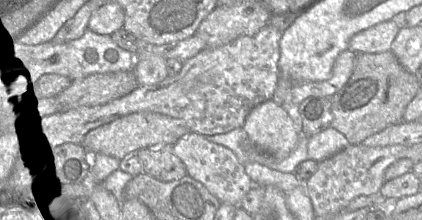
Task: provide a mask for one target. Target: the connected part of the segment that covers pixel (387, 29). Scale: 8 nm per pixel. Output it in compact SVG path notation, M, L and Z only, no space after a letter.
M392 20L379 23L355 34L349 41L348 49L357 54L391 51L399 29Z

